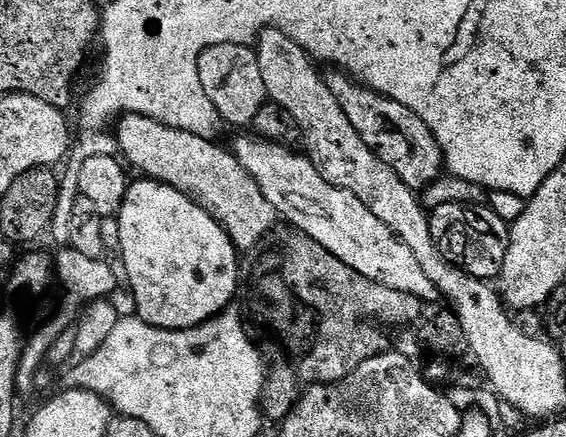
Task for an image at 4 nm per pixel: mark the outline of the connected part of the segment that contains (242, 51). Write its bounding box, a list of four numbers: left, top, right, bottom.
[198,44,269,125]

